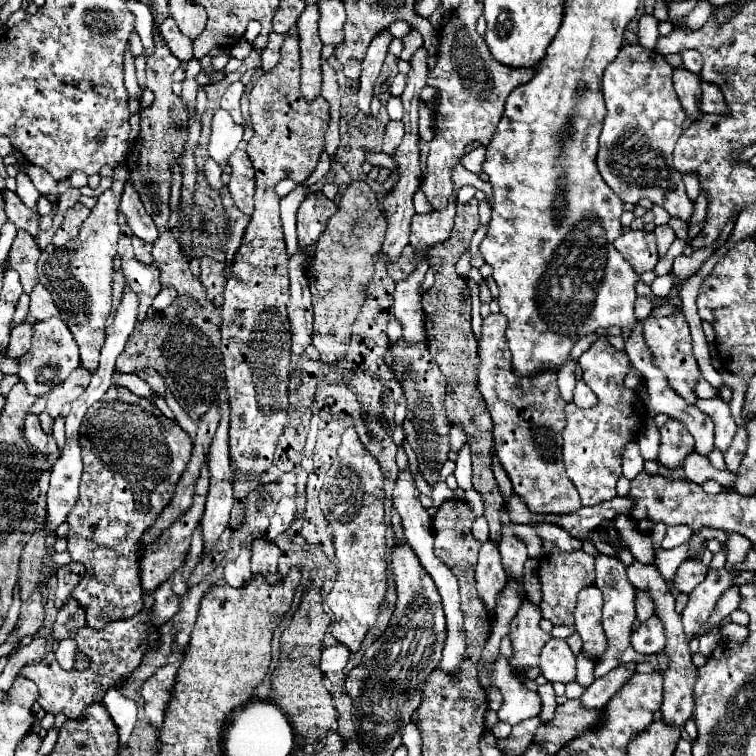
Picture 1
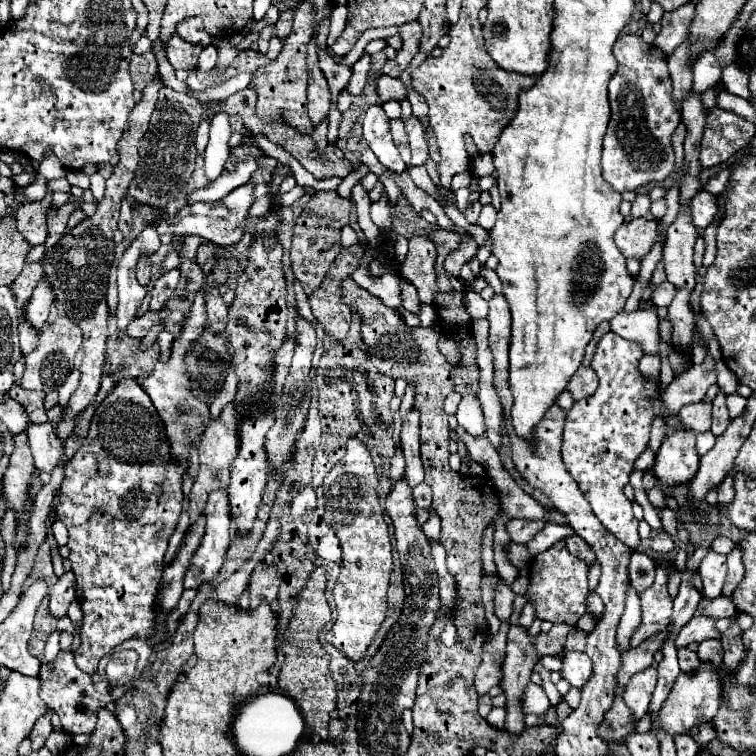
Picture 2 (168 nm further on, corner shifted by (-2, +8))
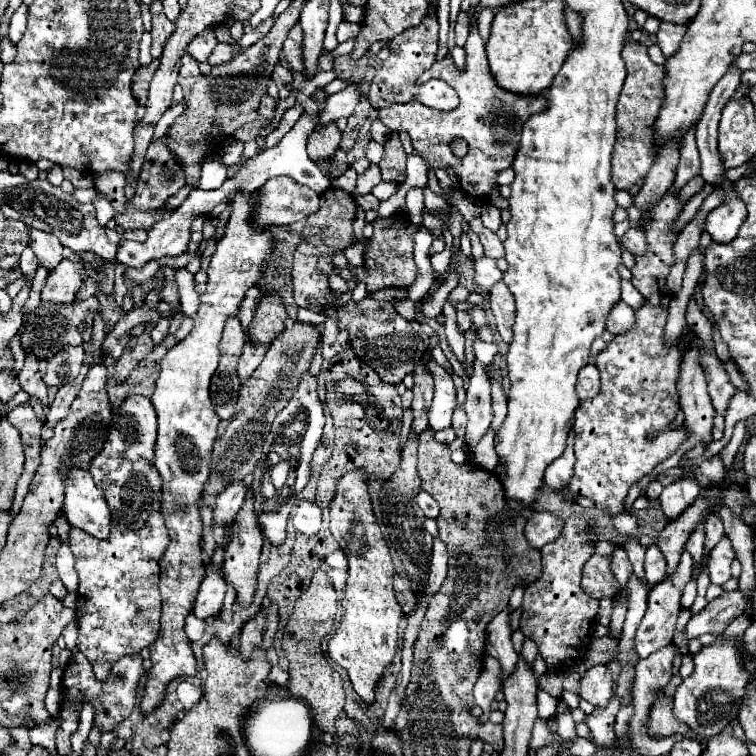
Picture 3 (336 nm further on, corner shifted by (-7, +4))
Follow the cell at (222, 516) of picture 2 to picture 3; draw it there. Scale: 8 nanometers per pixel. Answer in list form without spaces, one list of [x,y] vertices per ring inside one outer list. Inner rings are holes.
[[[217,545],[211,561],[205,565],[205,577],[201,581],[201,587],[195,597],[195,605],[193,605],[193,613],[199,619],[217,615],[223,607],[223,597],[225,597],[225,587],[227,587],[223,571],[221,571],[223,553],[225,553],[225,549],[221,545]]]

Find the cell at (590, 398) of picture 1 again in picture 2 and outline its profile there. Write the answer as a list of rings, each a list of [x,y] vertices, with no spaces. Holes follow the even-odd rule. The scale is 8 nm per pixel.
[[[580,365],[580,369],[574,373],[574,377],[568,383],[568,391],[572,393],[574,401],[590,397],[596,391],[596,387],[598,387],[598,377],[594,369],[586,365]]]

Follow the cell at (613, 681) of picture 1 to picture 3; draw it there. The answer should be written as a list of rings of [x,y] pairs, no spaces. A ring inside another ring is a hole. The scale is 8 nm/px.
[[[739,591],[723,593],[717,599],[709,601],[703,611],[691,615],[689,623],[685,625],[685,637],[695,639],[705,633],[721,635],[723,629],[743,613],[743,595]]]

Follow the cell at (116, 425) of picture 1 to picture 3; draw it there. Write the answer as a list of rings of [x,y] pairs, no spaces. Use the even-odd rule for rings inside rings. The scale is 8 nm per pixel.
[[[131,395],[127,397],[121,407],[113,409],[111,411],[111,429],[109,429],[109,437],[103,445],[103,449],[93,457],[91,465],[89,465],[89,473],[95,481],[95,485],[103,491],[105,499],[107,499],[107,505],[111,509],[111,535],[109,539],[95,539],[91,535],[87,535],[85,531],[81,531],[79,527],[71,527],[69,531],[69,547],[75,555],[75,569],[79,573],[79,589],[77,589],[77,625],[79,625],[79,637],[77,637],[77,649],[91,661],[93,665],[93,673],[99,681],[103,681],[113,663],[117,659],[121,659],[123,655],[131,655],[131,653],[139,653],[143,647],[149,647],[157,637],[159,637],[159,615],[161,615],[161,597],[159,597],[159,579],[161,579],[161,569],[159,569],[159,559],[163,555],[163,551],[167,549],[167,543],[169,543],[169,535],[167,535],[167,527],[163,523],[163,515],[161,515],[161,475],[157,473],[155,465],[153,465],[153,459],[155,459],[155,441],[157,441],[157,415],[155,415],[155,407],[151,403],[149,397],[143,397],[143,395]]]

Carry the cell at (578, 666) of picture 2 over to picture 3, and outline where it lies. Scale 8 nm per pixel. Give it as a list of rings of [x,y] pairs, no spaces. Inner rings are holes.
[[[595,665],[581,677],[579,695],[595,707],[607,705],[607,699],[611,697],[611,675],[607,675],[605,665]]]

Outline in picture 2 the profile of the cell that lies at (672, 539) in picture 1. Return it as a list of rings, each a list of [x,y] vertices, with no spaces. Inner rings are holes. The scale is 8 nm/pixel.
[[[658,533],[658,535],[652,537],[650,547],[652,547],[652,551],[664,555],[664,553],[670,553],[674,549],[674,541],[672,541],[672,537],[668,533]]]

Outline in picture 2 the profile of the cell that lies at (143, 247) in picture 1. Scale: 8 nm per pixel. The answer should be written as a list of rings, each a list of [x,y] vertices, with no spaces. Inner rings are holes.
[[[142,257],[138,261],[136,275],[138,275],[138,283],[142,283],[144,287],[150,287],[150,283],[152,283],[152,263],[148,261],[148,257]]]

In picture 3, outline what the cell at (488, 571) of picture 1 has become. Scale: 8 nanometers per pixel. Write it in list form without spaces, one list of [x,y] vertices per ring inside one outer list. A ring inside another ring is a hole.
[[[505,607],[489,625],[487,625],[487,653],[499,659],[503,667],[503,679],[515,669],[517,653],[511,643],[511,609]]]

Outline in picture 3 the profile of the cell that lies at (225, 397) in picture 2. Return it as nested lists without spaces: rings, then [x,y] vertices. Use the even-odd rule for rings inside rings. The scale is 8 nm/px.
[[[249,343],[243,347],[243,355],[239,359],[239,379],[241,379],[241,383],[245,383],[251,377],[251,373],[259,367],[265,351],[267,351],[265,347],[251,347]]]

